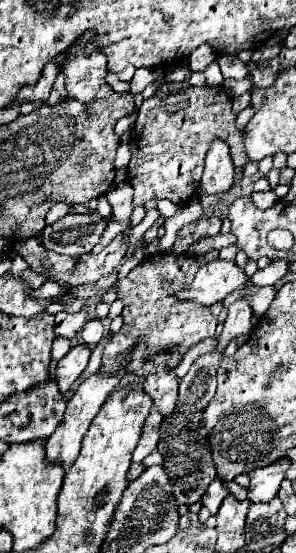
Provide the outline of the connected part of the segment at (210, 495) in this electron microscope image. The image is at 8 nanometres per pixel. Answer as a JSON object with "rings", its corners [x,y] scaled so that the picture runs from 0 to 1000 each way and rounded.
{"rings":[[[723,866],[723,870],[703,877],[703,884],[696,884],[689,899],[682,899],[682,913],[703,917],[703,924],[709,924],[716,931],[730,931],[743,910],[750,910],[750,902],[757,902],[764,895],[770,895],[770,884],[764,884],[757,870]]]}

